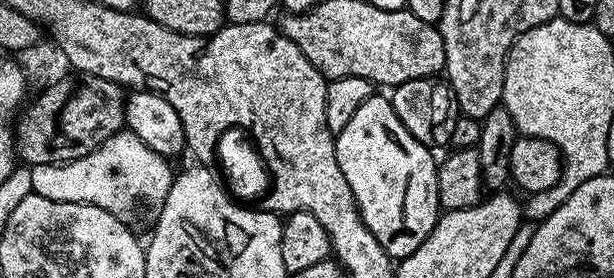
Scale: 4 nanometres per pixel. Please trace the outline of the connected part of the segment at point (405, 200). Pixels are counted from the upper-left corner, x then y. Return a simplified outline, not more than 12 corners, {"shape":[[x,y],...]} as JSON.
{"shape":[[374,94],[335,136],[394,261],[437,225],[438,161]]}

